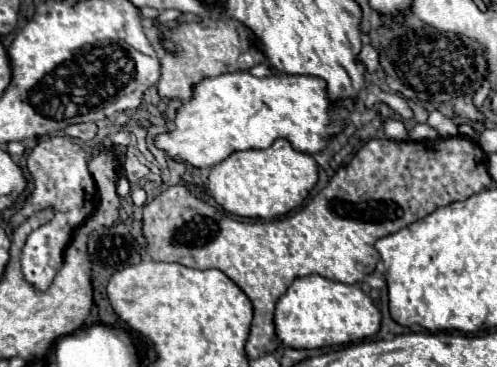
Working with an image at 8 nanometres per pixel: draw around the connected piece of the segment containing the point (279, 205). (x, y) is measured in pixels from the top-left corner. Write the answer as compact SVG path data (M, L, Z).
M276 139L268 149L236 151L214 165L208 175L208 191L226 213L250 219L274 219L302 205L316 181L318 165L314 157L292 149L286 139Z

